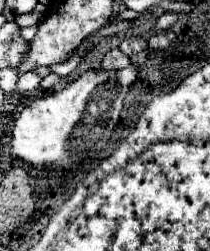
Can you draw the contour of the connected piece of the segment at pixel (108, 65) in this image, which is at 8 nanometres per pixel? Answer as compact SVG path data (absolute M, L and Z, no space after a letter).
M113 48L111 52L107 52L105 58L103 58L103 62L101 62L101 66L105 70L121 70L121 68L125 68L129 64L131 64L131 60L121 50L117 50L117 48Z

